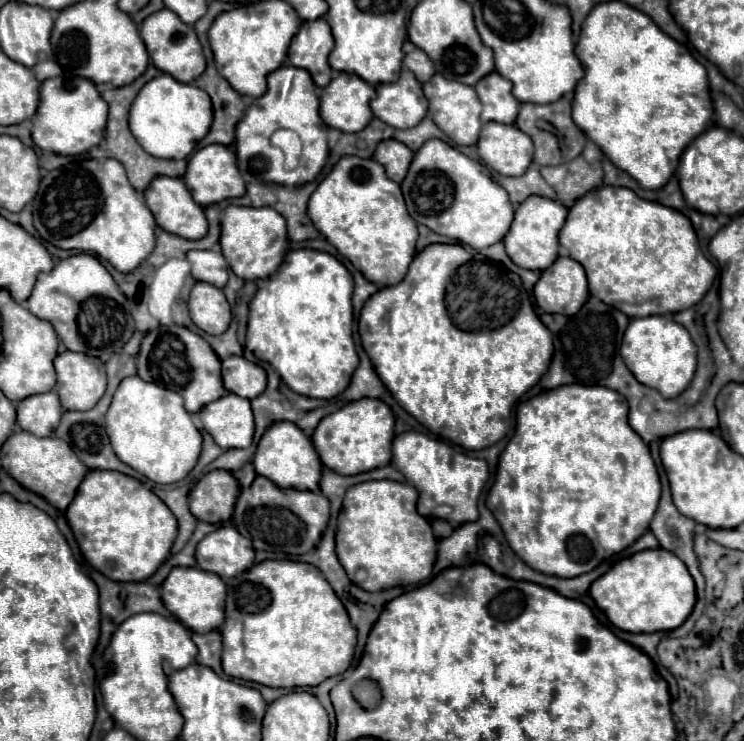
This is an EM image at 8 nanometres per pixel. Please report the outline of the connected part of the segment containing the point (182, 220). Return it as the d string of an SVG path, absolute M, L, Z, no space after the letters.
M157 176L151 182L151 186L147 186L147 190L145 190L145 204L153 212L155 222L165 232L171 232L171 234L177 234L177 236L189 238L189 240L197 240L197 238L203 238L203 234L207 234L207 218L203 214L203 208L193 202L189 190L183 186L183 180L179 180L179 178Z

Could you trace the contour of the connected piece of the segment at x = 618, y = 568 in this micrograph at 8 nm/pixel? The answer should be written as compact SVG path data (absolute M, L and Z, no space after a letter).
M641 550L619 560L589 588L609 622L627 632L669 632L685 622L695 606L695 582L687 566L669 550Z

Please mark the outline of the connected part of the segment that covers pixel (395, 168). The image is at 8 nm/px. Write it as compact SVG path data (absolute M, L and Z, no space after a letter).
M387 140L387 142L379 142L373 158L379 164L383 164L387 176L393 182L401 182L409 170L409 164L413 160L413 152L407 150L407 146L403 146L403 142Z

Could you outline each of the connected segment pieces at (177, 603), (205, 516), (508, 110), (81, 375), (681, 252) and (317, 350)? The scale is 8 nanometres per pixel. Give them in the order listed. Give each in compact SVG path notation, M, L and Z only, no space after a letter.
M197 566L173 568L165 582L161 584L161 600L165 608L183 622L191 632L205 634L217 630L223 624L223 602L225 602L225 582L217 574L207 574Z
M227 470L205 474L189 494L189 508L197 520L209 524L227 522L239 494L239 482Z
M491 72L487 78L481 78L475 86L475 92L483 104L481 120L483 122L501 122L513 124L519 112L519 102L511 94L511 82L507 82L501 74Z
M67 350L55 358L55 370L55 392L65 410L91 410L105 392L105 366L95 356Z
M599 186L579 198L569 208L567 220L559 232L559 244L585 268L589 292L607 306L615 306L629 318L687 310L705 296L718 275L718 269L703 256L697 234L687 216L657 202L641 200L629 188Z
M291 250L287 252L279 270L261 286L249 302L249 320L245 346L263 362L271 364L283 382L297 394L309 398L333 398L341 394L359 364L351 328L353 328L353 276L331 254L319 250Z

